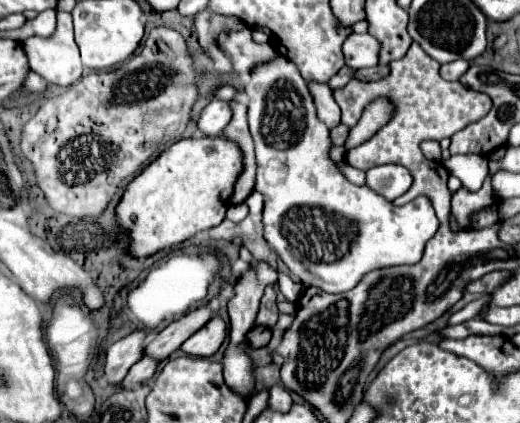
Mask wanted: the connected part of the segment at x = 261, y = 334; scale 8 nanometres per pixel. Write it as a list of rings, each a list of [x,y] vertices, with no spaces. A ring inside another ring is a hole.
[[[252,327],[252,331],[246,335],[246,341],[250,347],[254,349],[260,349],[260,347],[266,347],[268,341],[270,341],[270,329],[266,327]]]

